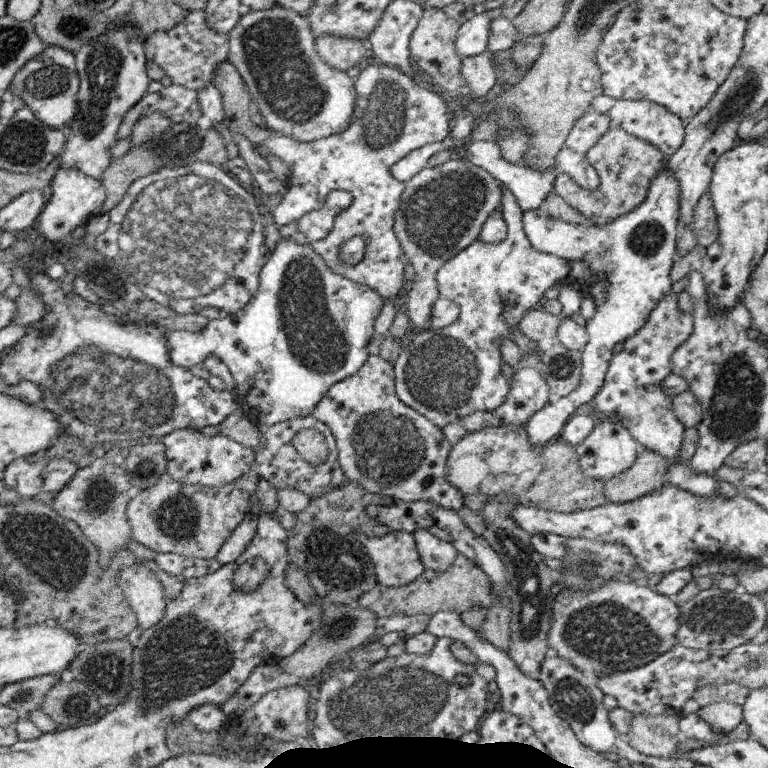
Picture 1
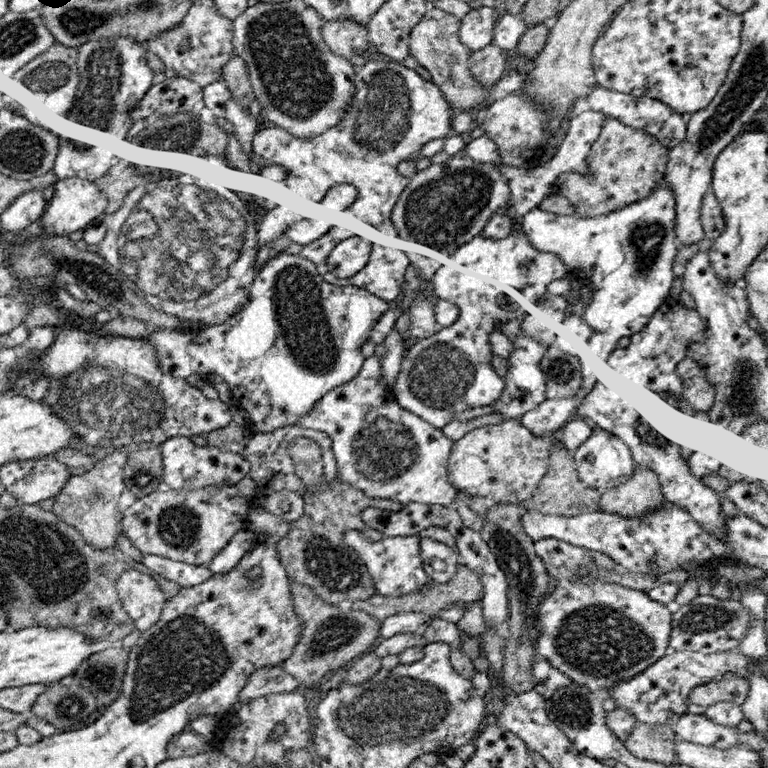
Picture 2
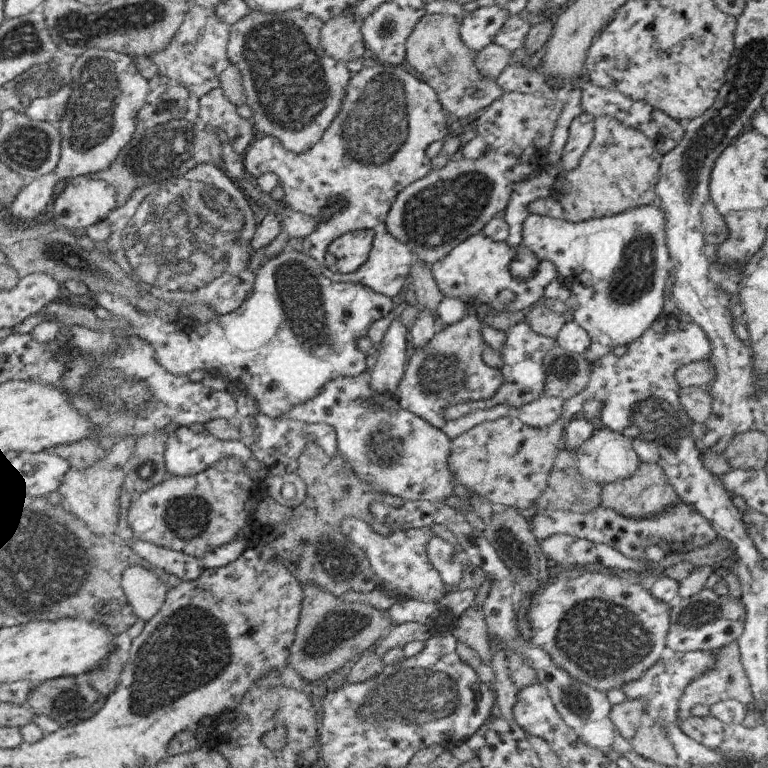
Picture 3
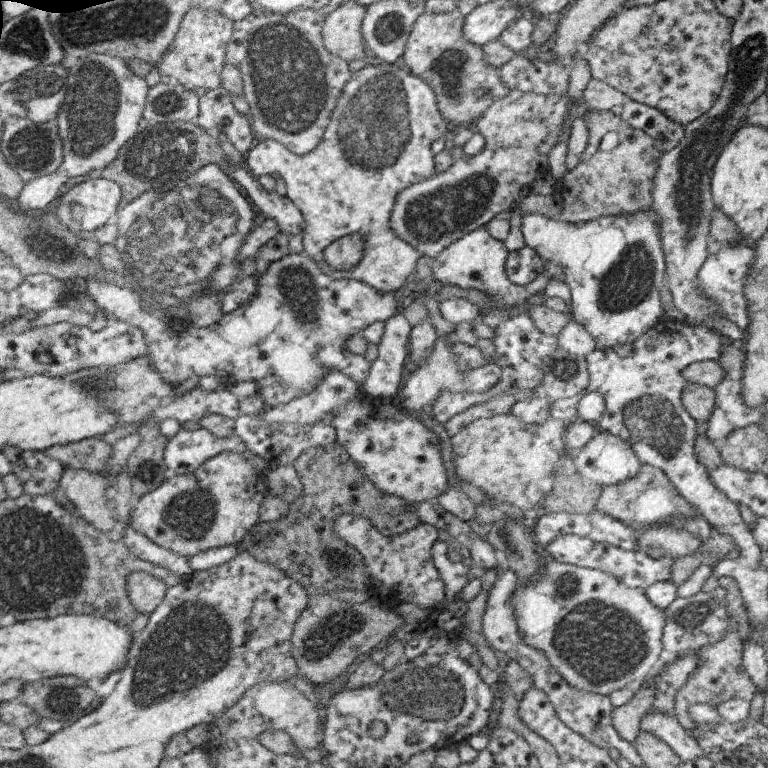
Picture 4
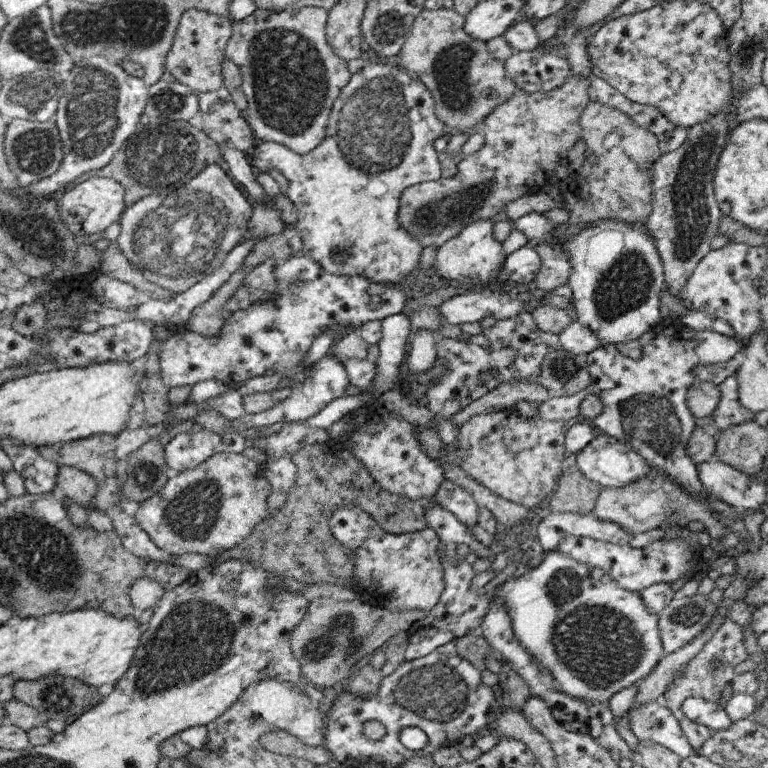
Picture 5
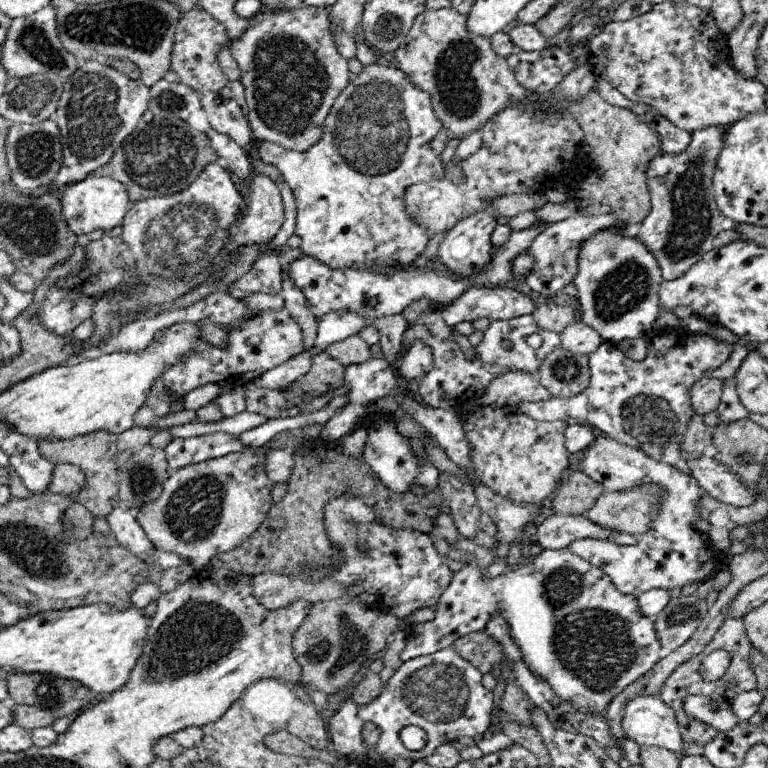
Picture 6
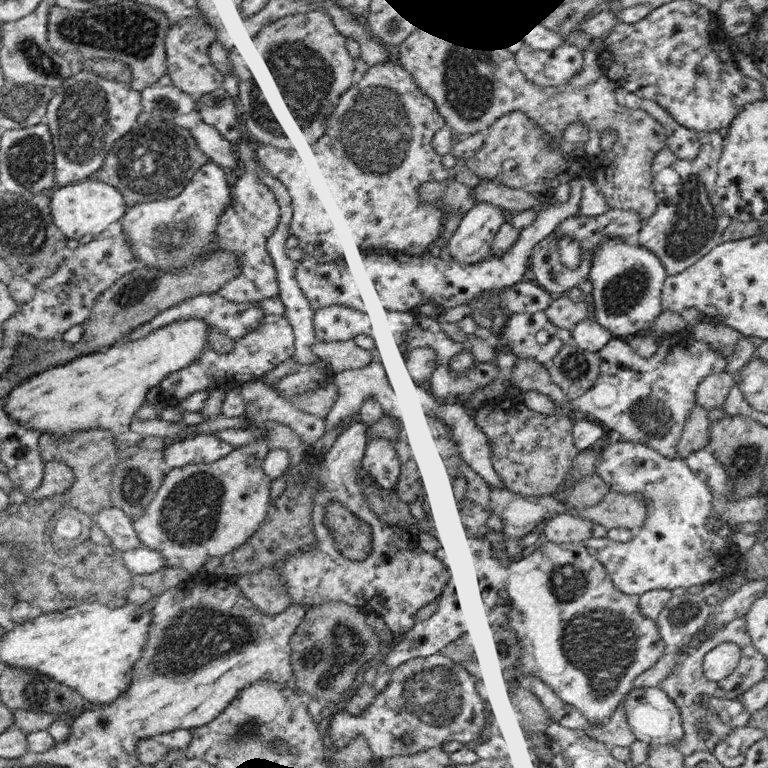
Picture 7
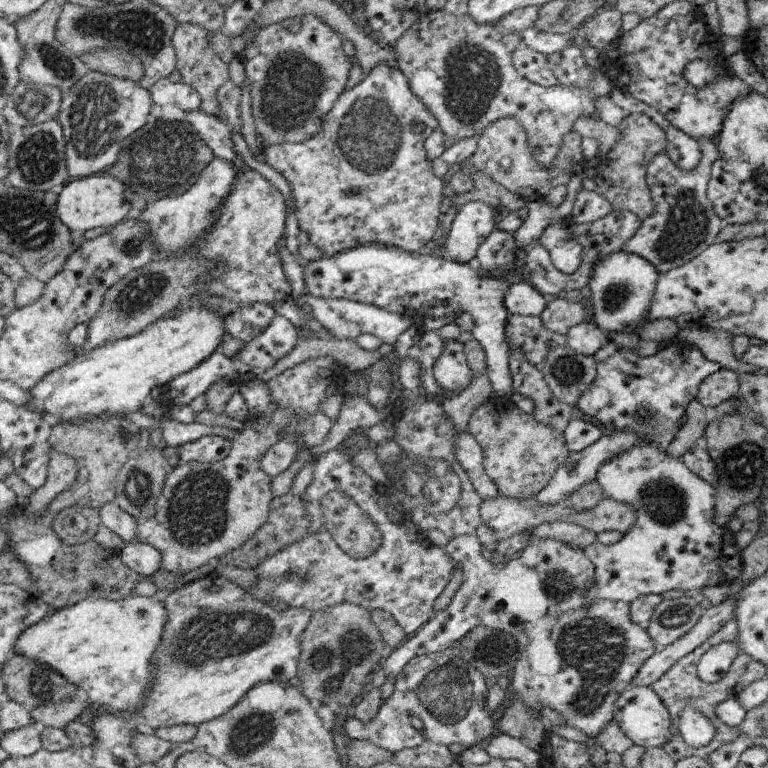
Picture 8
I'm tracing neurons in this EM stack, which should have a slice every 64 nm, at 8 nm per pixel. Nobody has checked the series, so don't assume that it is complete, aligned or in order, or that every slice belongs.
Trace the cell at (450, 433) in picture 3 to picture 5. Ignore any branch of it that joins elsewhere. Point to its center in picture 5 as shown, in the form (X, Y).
(503, 398)

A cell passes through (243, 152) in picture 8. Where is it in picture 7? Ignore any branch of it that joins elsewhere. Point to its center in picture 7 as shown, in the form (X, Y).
(299, 314)

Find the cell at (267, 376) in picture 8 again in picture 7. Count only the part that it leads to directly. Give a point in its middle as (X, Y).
(347, 356)

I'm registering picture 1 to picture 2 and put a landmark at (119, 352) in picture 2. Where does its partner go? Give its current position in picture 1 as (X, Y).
(122, 346)

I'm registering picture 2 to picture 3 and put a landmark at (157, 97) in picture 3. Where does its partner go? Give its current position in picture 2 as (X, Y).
(161, 90)

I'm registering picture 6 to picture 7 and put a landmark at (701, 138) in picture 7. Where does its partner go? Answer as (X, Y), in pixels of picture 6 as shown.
(695, 140)

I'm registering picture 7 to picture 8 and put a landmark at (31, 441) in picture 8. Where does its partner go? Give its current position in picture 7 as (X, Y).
(25, 443)

